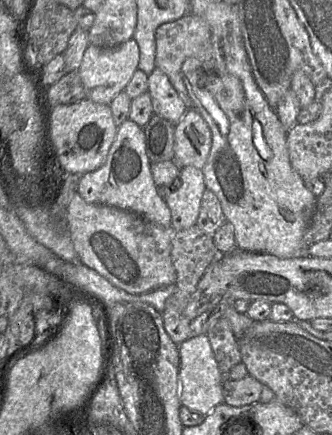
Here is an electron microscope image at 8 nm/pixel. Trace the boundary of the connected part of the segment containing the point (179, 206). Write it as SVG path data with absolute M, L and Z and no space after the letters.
M194 166L180 168L179 177L171 187L165 202L171 211L171 228L177 232L188 229L197 222L206 189L203 169Z

